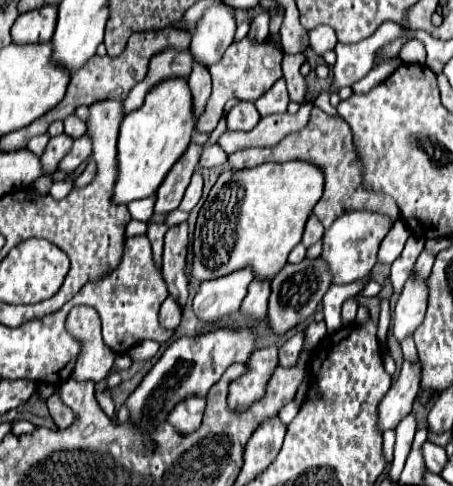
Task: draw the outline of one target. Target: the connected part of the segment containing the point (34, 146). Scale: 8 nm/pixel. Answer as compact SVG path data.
M45 133L45 135L41 135L41 137L31 139L31 141L29 141L29 145L25 145L25 149L27 149L27 151L31 151L31 153L35 153L35 155L41 155L41 153L43 153L43 149L45 149L45 145L47 145L47 141L49 141L49 135Z

